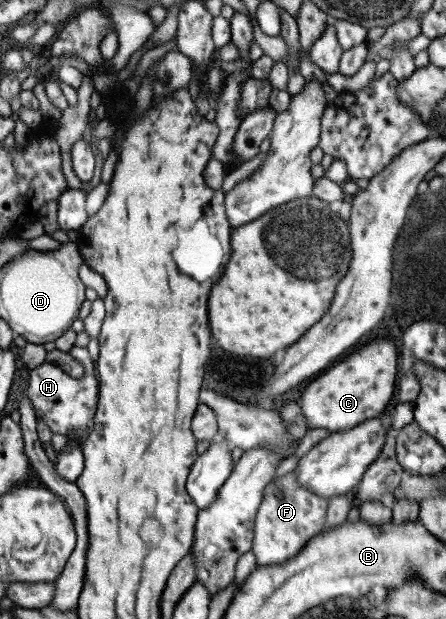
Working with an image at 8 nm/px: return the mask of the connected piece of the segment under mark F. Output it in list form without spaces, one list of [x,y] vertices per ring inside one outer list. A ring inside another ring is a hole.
[[[290,471],[270,481],[264,489],[253,520],[251,551],[257,565],[279,565],[296,556],[300,549],[326,527],[327,498],[310,492]]]

